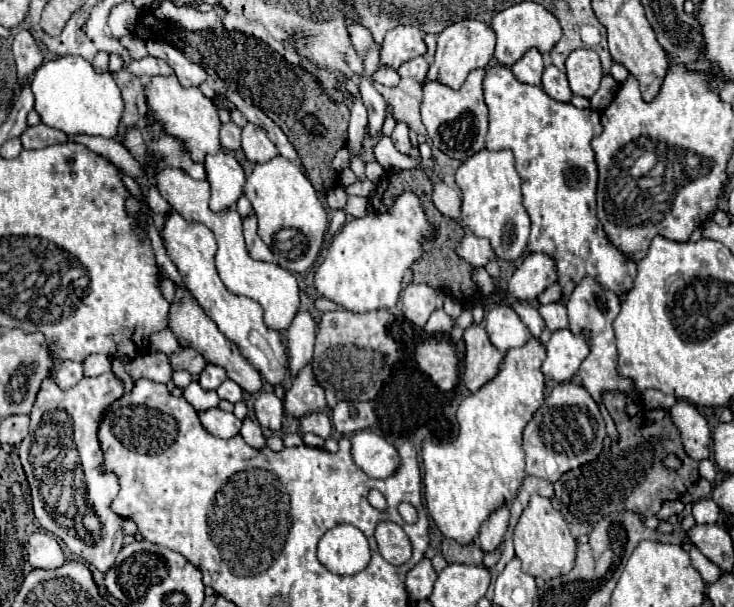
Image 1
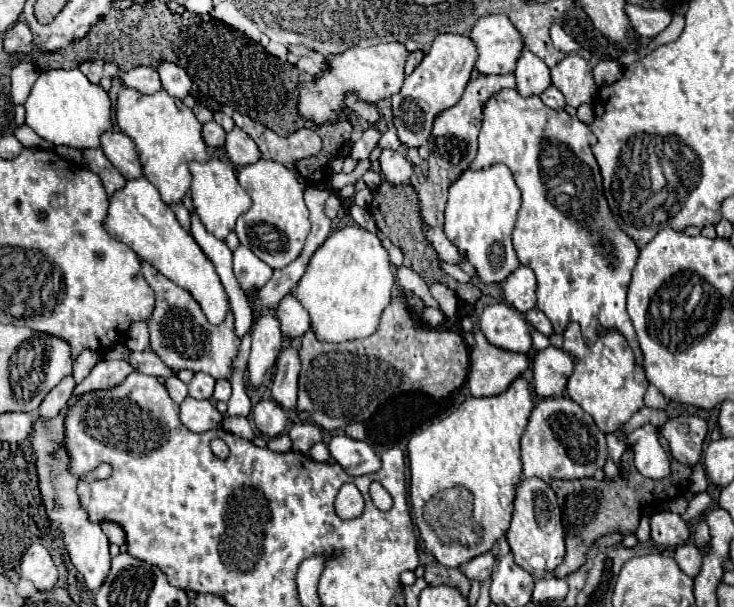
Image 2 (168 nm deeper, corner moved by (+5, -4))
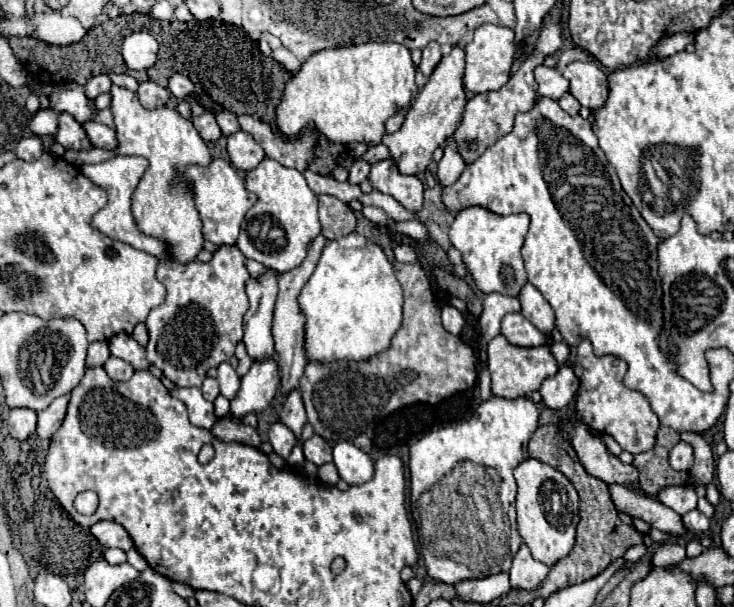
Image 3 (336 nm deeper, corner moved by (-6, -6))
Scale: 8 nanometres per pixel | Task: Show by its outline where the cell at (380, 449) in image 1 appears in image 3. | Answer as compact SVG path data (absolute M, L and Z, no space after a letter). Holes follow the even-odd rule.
M338 442L334 446L334 466L340 478L350 486L360 486L372 478L374 462L372 458L356 448L352 442Z

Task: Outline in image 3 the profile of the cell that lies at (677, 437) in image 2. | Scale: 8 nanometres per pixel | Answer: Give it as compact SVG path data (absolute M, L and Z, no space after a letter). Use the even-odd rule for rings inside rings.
M678 442L670 452L670 466L674 470L690 470L692 462L694 462L692 446L686 442Z

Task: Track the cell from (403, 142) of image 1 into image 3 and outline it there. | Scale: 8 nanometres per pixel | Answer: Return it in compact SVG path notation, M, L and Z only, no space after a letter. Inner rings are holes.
M390 158L372 164L368 180L374 190L392 196L408 212L416 214L422 210L424 204L422 182L416 176L400 176L400 172L396 172L396 164L392 164Z

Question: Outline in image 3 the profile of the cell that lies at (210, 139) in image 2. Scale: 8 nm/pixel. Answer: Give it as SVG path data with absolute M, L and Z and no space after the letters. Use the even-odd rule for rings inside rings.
M204 112L202 116L192 116L192 124L204 142L216 142L222 136L212 112Z

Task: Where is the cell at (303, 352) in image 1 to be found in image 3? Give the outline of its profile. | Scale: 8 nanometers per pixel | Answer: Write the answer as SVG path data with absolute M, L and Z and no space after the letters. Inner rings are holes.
M290 392L280 414L278 414L278 422L282 422L284 426L288 426L296 436L300 436L304 424L306 424L306 410L304 404L300 400L300 392Z

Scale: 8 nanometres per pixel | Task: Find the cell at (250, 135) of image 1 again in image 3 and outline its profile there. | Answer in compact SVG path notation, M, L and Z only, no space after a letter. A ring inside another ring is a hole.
M240 130L228 136L228 156L234 168L248 172L264 160L264 150L256 144L256 140L252 140L252 136L248 136L248 132Z

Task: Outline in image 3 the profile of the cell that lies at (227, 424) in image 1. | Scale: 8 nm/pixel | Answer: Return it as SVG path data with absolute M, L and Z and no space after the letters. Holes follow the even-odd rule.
M174 386L172 390L168 390L170 396L182 400L188 408L188 414L190 414L190 422L198 428L212 428L214 422L216 422L216 414L214 414L214 406L212 402L204 400L200 388L180 388L180 386Z

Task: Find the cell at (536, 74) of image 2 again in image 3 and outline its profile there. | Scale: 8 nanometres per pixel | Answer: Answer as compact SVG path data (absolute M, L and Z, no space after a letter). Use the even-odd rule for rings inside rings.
M538 66L534 70L534 76L536 76L536 82L538 82L538 94L540 96L560 100L562 94L568 92L568 80L558 70Z

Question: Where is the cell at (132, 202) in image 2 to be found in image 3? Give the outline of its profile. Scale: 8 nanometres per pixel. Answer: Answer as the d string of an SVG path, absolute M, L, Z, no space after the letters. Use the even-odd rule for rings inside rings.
M114 156L110 160L100 162L100 164L84 164L84 166L80 166L82 174L88 180L92 180L96 186L104 188L106 194L108 194L108 204L92 216L92 226L96 230L100 230L102 234L114 238L114 240L132 244L134 248L144 250L144 252L156 256L158 260L164 260L164 256L160 256L160 244L156 244L156 240L148 240L148 236L140 236L140 232L136 232L136 224L132 224L132 210L130 210L132 198L130 196L132 196L132 188L136 188L136 184L144 176L146 168L148 168L148 160L136 158L136 156Z

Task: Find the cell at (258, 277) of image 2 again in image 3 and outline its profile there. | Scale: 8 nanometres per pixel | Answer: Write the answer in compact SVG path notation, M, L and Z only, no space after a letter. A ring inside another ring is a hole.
M266 272L258 280L250 280L246 286L250 308L244 314L244 346L252 362L260 362L274 354L272 320L274 302L278 294L278 278L274 272Z

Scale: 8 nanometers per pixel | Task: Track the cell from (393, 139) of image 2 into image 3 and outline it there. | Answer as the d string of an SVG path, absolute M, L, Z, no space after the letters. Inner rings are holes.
M384 144L372 146L372 148L368 148L368 150L360 156L360 160L368 162L368 164L376 164L376 162L380 162L380 160L384 160L384 158L388 158L388 148L386 148Z

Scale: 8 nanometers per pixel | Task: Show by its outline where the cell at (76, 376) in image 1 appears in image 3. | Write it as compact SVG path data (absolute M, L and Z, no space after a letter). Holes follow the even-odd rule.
M60 396L56 398L46 410L42 410L38 414L38 426L36 426L36 436L40 440L50 440L56 430L60 428L62 420L64 420L64 412L68 406L68 396Z

